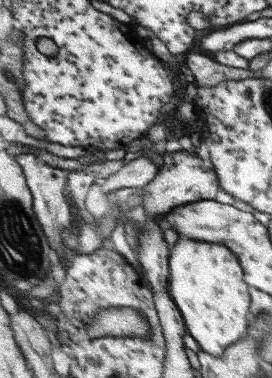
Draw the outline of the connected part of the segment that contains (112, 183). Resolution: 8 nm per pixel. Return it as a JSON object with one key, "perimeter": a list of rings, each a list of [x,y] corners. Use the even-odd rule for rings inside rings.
{"perimeter":[[[144,154],[127,163],[127,165],[115,172],[112,176],[100,182],[101,189],[107,194],[109,192],[120,190],[120,188],[145,188],[152,182],[159,173],[158,166],[154,164],[152,158]]]}

